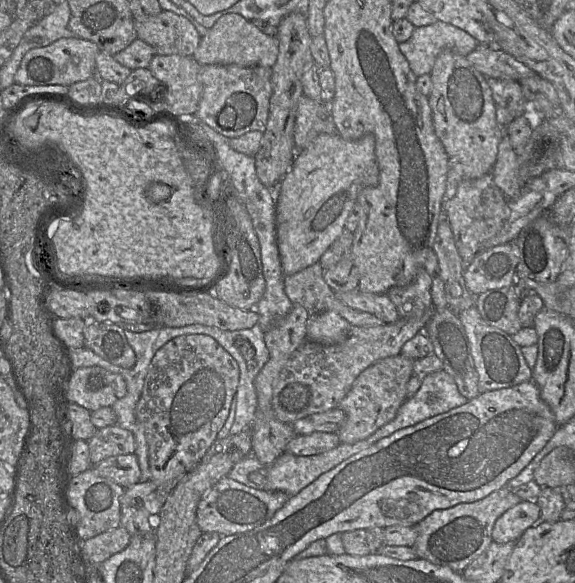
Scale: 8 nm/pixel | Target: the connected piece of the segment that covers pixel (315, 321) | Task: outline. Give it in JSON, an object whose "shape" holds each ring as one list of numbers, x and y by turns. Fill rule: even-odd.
{"shape":[[335,311,310,314,306,323,306,339,323,345,342,343,352,325]]}

